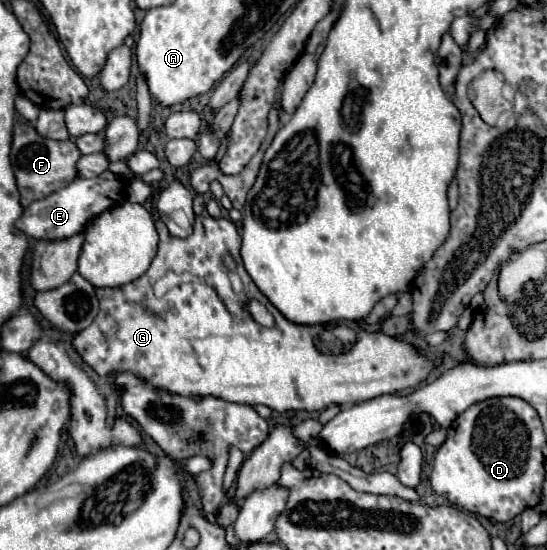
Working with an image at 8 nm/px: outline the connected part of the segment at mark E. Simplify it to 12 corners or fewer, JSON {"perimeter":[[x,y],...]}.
{"perimeter":[[104,171],[30,203],[16,227],[68,239],[124,201]]}

